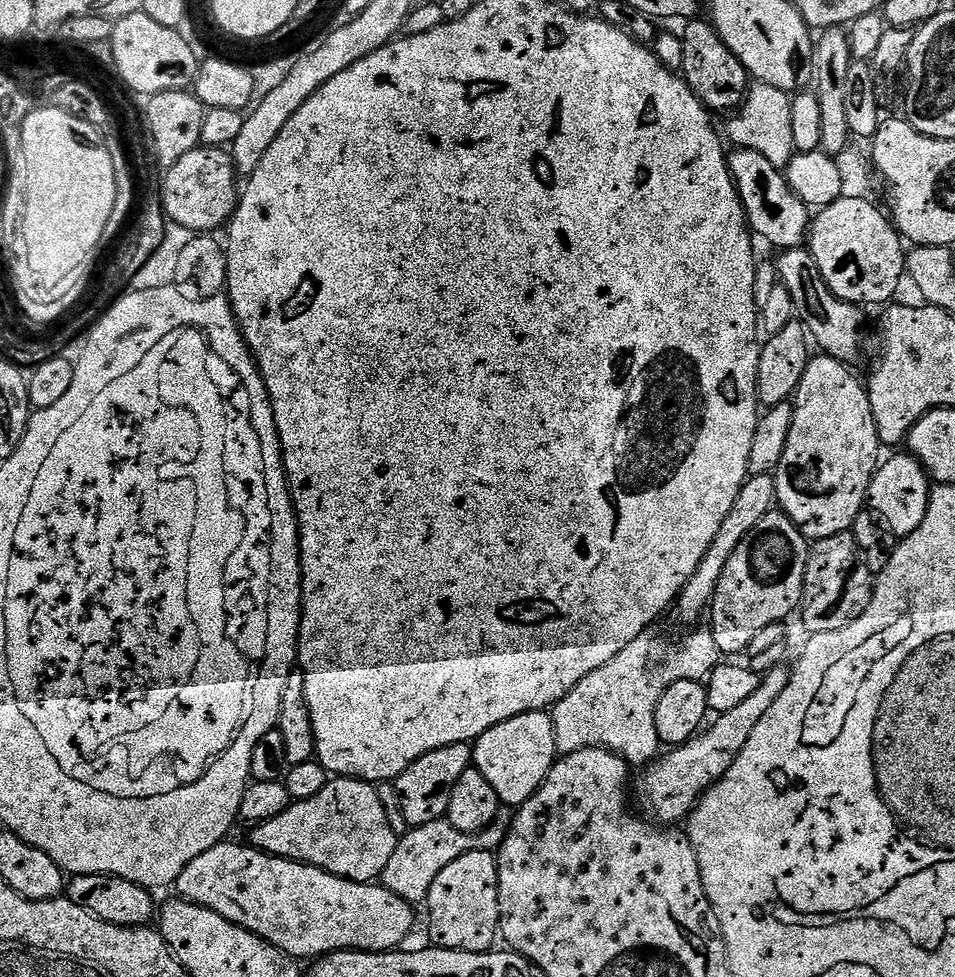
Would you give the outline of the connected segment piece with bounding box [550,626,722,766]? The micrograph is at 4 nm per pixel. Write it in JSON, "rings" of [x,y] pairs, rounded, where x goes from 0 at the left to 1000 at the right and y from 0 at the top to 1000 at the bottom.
{"rings":[[[740,642],[720,645],[716,655],[707,659],[674,647],[655,665],[651,665],[635,682],[626,682],[622,690],[614,690],[593,714],[585,716],[576,732],[580,739],[582,769],[586,772],[604,770],[610,766],[636,766],[659,783],[677,784],[692,773],[689,743],[685,739],[685,727],[689,727],[689,714],[706,698],[715,696],[740,697],[745,688],[756,679],[756,669],[748,649]]]}

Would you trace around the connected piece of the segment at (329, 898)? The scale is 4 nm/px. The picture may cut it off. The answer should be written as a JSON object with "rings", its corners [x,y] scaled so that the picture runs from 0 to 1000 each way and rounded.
{"rings":[[[236,862],[216,870],[216,874],[207,874],[207,878],[191,890],[186,902],[187,916],[200,925],[232,936],[232,940],[272,958],[301,979],[334,981],[361,972],[409,974],[418,971],[437,949],[432,926],[403,909],[401,904],[380,905],[359,901],[336,888],[314,884],[310,880],[296,880],[293,876],[282,876],[263,866],[250,868],[243,863]]]}

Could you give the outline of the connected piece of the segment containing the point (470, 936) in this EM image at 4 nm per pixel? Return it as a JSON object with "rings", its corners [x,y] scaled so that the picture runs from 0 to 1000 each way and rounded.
{"rings":[[[496,871],[475,879],[454,900],[446,920],[447,927],[446,955],[455,969],[485,974],[516,973],[520,969],[524,952],[521,886],[518,875],[514,871]]]}

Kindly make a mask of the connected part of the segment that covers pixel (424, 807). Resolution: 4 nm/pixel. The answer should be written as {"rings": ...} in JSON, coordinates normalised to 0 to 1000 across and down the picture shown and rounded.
{"rings":[[[472,762],[459,768],[450,768],[450,772],[442,772],[413,801],[417,821],[421,821],[421,834],[425,836],[428,849],[440,847],[455,839],[464,839],[469,834],[471,813],[475,813],[475,805],[480,796],[495,785],[494,762]]]}

